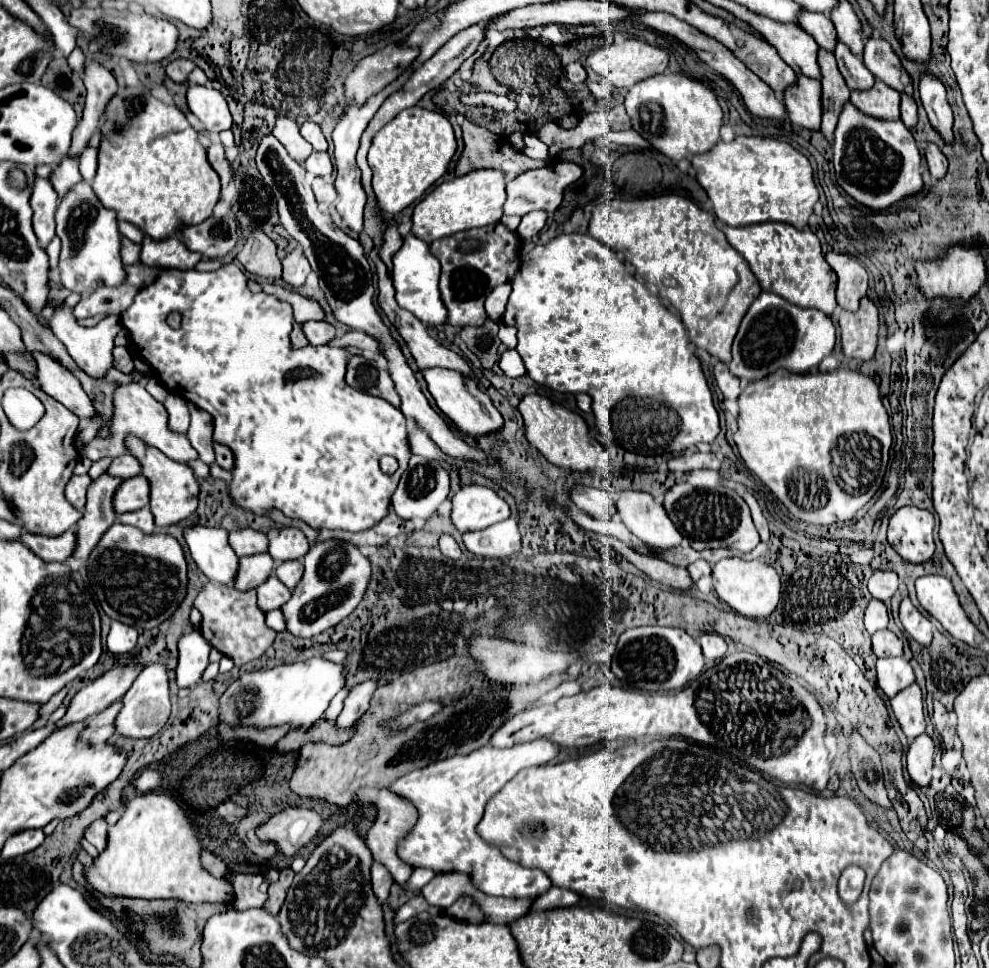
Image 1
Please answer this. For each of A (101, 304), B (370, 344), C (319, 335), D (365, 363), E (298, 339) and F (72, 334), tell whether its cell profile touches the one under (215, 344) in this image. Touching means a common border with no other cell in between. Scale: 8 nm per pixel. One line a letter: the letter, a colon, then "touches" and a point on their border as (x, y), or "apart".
A: touches (131, 302)
B: touches (337, 346)
C: touches (318, 345)
D: touches (364, 391)
E: touches (291, 342)
F: touches (120, 322)

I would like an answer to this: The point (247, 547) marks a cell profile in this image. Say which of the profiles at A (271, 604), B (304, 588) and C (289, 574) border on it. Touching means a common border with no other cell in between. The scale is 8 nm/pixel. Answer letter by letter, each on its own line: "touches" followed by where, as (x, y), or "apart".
A: apart
B: apart
C: apart

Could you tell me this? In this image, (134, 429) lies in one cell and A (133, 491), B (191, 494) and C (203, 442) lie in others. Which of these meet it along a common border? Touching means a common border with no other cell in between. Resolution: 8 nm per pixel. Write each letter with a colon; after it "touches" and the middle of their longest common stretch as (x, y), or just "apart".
A: apart
B: touches (151, 446)
C: touches (191, 446)

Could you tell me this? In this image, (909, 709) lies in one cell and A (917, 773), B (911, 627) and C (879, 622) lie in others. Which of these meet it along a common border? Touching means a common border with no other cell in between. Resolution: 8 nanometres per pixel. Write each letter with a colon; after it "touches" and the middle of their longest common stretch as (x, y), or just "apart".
A: touches (917, 736)
B: apart
C: apart

